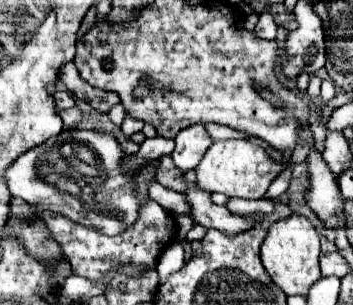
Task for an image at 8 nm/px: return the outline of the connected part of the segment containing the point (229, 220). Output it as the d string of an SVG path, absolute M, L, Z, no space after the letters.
M188 171L184 173L186 179L186 191L184 197L190 203L190 217L200 223L202 227L214 227L220 229L228 235L234 233L242 233L246 229L250 229L254 225L256 219L260 219L260 215L232 215L226 207L214 205L210 199L210 193L204 193L196 187L196 173Z

